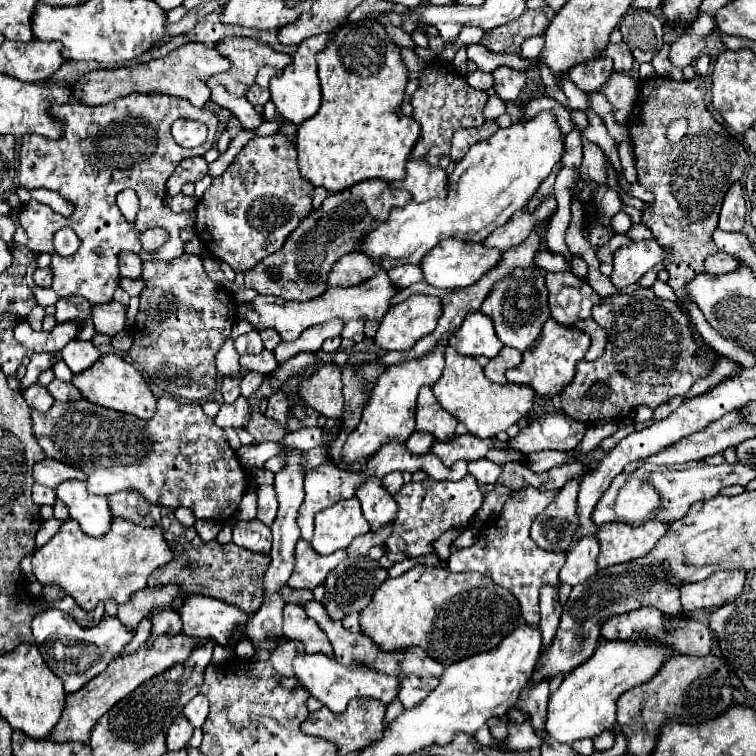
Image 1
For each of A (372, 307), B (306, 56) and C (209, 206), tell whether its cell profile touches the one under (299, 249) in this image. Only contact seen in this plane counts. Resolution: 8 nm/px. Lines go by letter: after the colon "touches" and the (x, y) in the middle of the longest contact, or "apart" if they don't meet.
A: touches (293, 300)
B: apart
C: touches (283, 243)

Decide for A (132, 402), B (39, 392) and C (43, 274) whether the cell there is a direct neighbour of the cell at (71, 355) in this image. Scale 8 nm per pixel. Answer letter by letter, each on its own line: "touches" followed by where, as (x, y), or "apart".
A: touches (88, 367)
B: apart
C: apart

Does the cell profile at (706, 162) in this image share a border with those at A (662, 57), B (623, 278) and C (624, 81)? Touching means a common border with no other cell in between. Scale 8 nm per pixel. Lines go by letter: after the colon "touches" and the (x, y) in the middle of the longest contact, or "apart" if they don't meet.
A: touches (670, 77)
B: touches (660, 245)
C: touches (633, 104)

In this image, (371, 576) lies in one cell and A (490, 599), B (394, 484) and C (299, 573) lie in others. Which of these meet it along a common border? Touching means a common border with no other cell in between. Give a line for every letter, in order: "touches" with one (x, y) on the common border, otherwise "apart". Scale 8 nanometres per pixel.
A: touches (373, 594)
B: apart
C: touches (333, 569)

